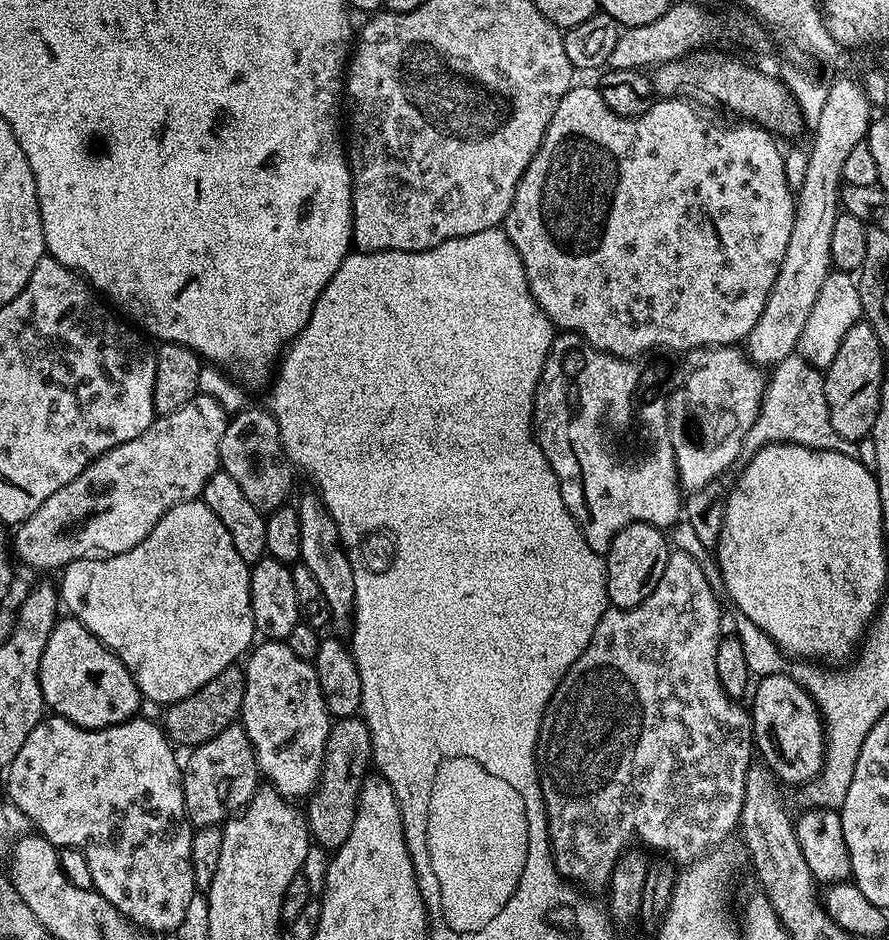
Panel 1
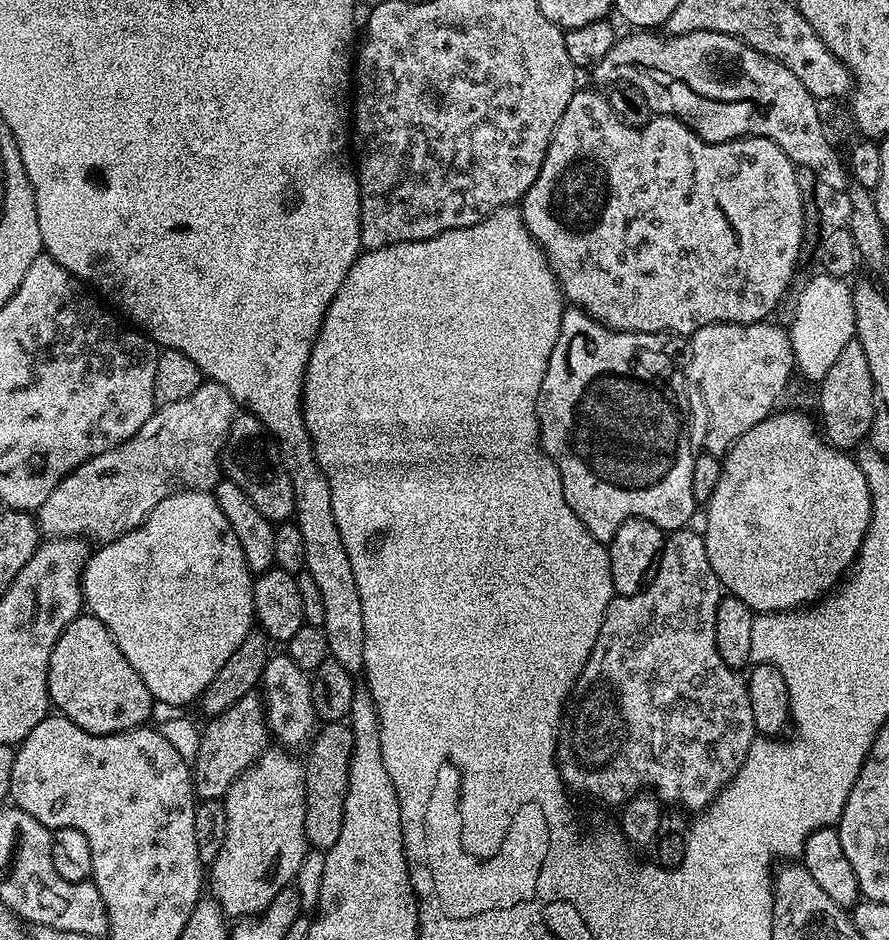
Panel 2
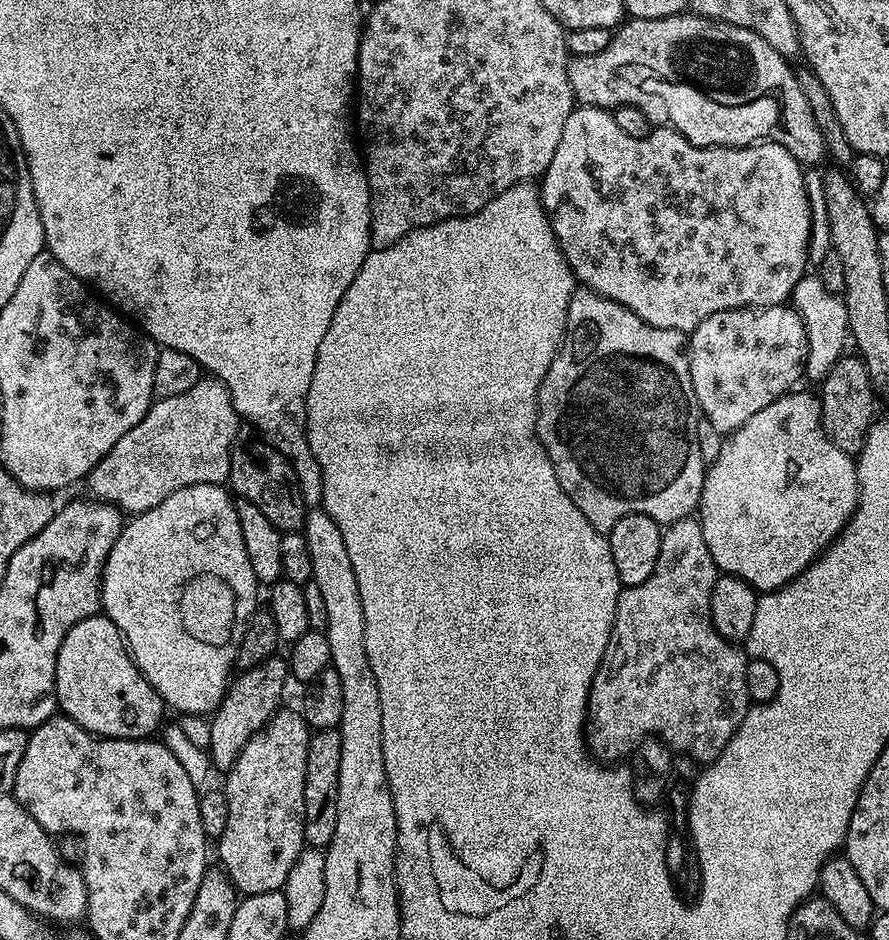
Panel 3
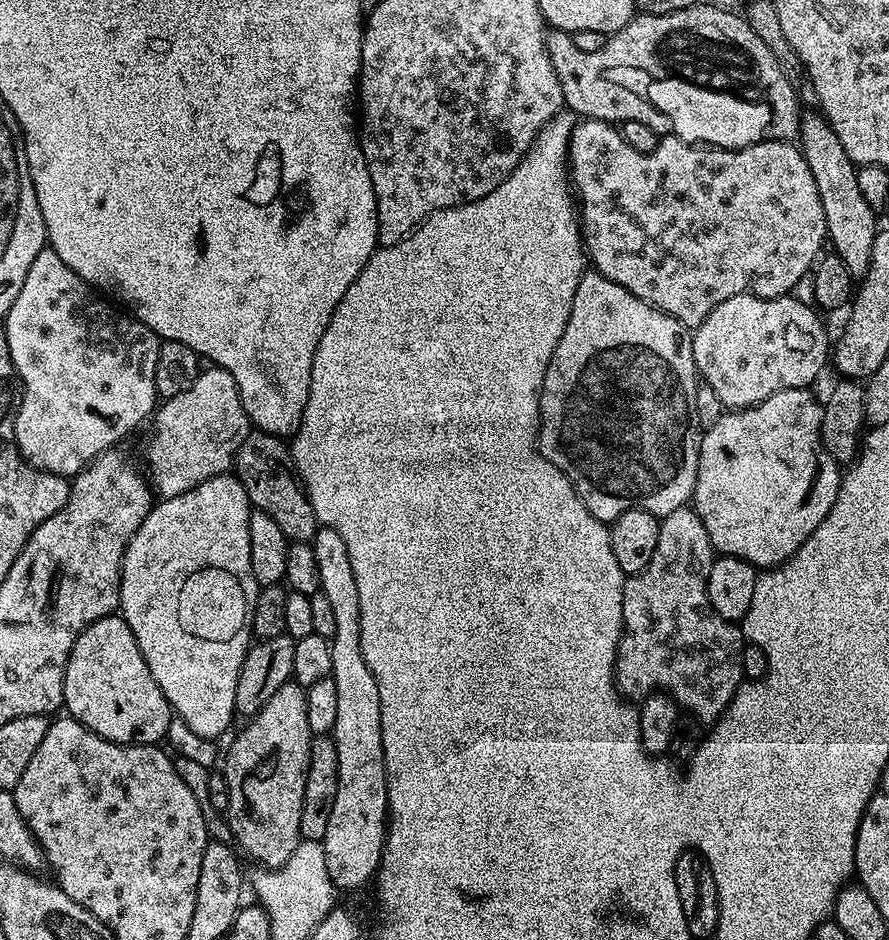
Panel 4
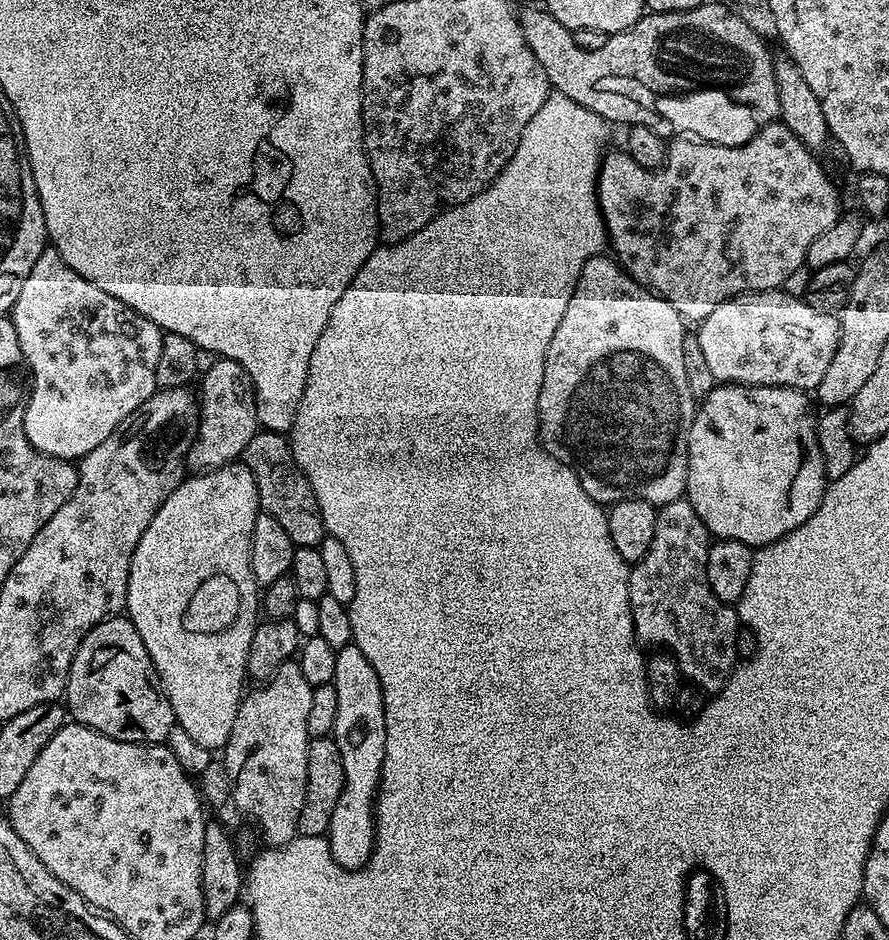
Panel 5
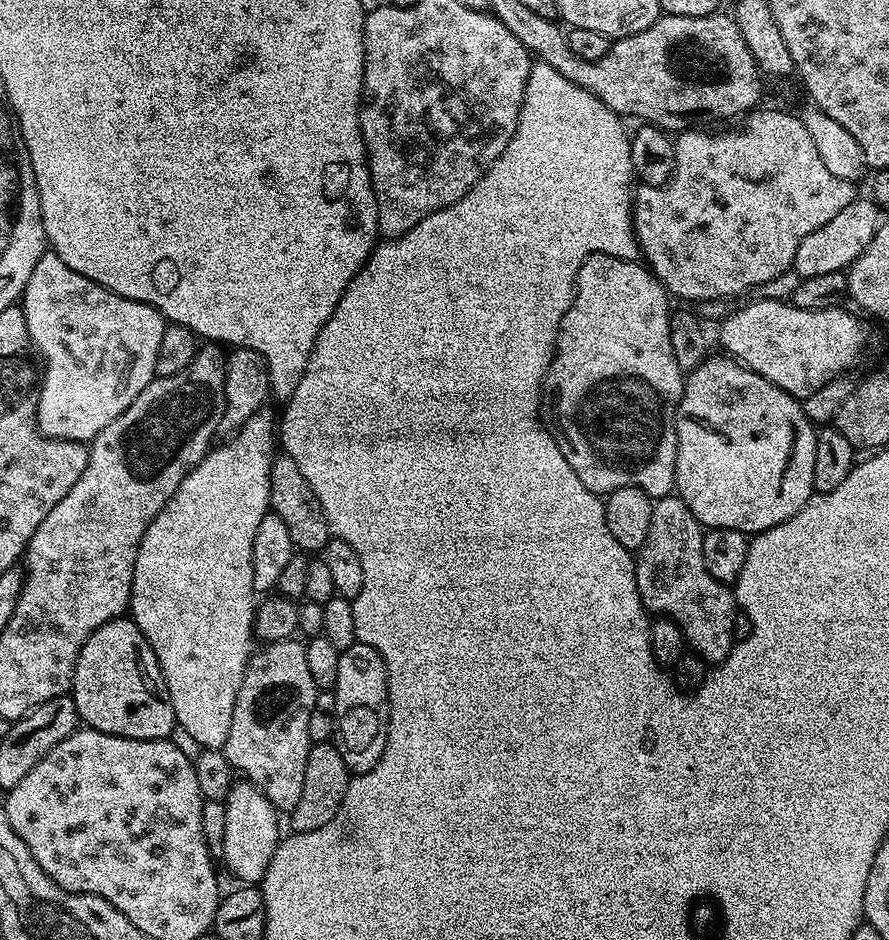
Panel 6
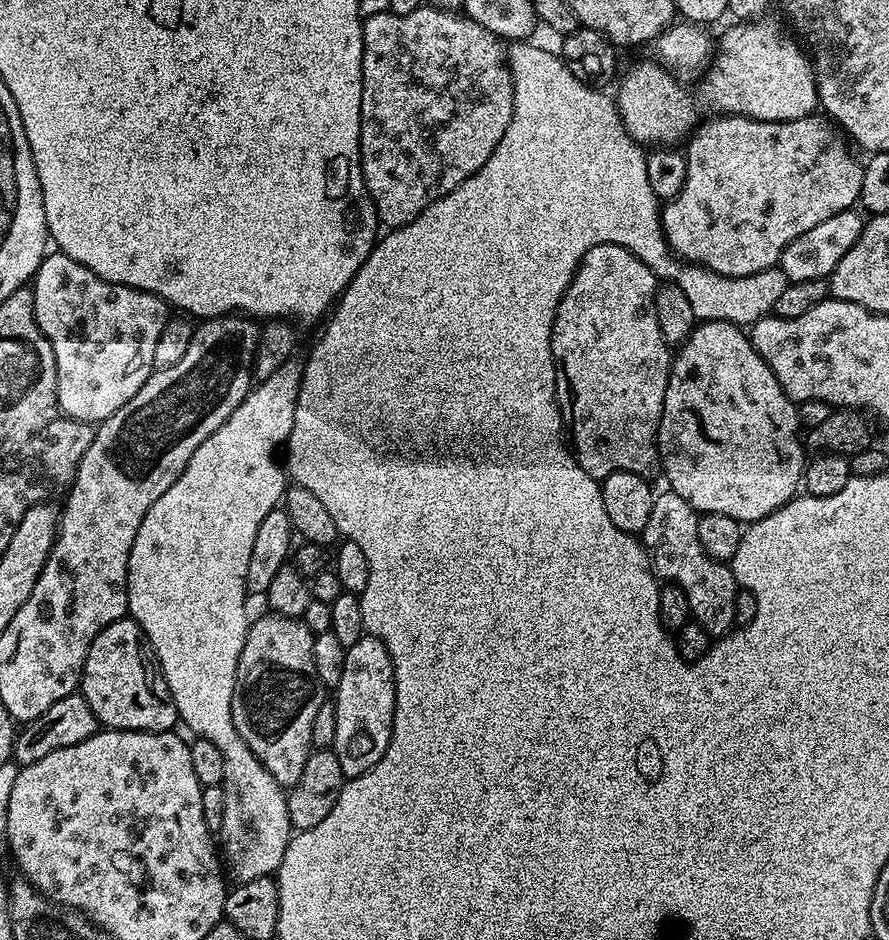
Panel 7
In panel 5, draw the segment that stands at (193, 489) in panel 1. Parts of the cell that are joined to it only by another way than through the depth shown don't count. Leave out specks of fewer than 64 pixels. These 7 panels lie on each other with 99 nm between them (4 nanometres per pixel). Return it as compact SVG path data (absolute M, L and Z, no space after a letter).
M236 360L211 361L213 364L203 369L199 381L198 403L200 406L200 427L196 429L196 441L188 452L187 463L196 470L211 470L224 464L231 464L243 457L250 438L260 428L256 413L256 392L252 389L252 379Z

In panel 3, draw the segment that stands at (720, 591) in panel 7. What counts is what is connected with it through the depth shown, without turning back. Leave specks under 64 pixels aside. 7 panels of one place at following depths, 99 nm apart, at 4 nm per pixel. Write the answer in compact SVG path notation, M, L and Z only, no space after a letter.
M689 518L667 525L661 531L662 546L658 550L658 562L654 562L654 574L641 584L629 584L621 587L618 606L614 614L614 626L610 630L610 642L606 646L606 654L602 654L602 662L592 679L592 689L588 695L588 714L586 717L586 744L591 755L600 762L620 762L624 755L635 753L637 747L646 738L656 737L664 741L673 753L683 754L697 762L711 762L722 754L722 750L730 742L730 738L738 730L742 718L748 713L750 701L746 690L746 666L749 657L739 643L722 638L718 630L714 630L714 622L710 618L710 594L714 590L714 582L718 569L714 558L710 558L710 550L706 550L706 538L702 538L702 526L699 519Z

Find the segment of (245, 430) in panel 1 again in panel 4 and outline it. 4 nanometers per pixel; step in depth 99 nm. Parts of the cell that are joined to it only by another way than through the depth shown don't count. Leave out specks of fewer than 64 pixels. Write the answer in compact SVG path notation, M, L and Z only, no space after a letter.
M259 430L249 431L248 437L236 451L234 475L242 482L253 509L270 514L288 541L311 542L315 538L318 525L314 506L310 506L310 498L296 475L289 445L281 437Z

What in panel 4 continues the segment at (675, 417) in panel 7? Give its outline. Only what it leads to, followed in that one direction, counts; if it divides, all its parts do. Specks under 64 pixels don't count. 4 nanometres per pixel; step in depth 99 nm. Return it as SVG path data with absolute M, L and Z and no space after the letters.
M787 388L749 408L725 411L699 437L700 457L691 507L696 509L713 549L721 556L742 558L757 569L778 567L794 555L830 514L840 489L841 465L832 459L820 437L824 410L808 388Z

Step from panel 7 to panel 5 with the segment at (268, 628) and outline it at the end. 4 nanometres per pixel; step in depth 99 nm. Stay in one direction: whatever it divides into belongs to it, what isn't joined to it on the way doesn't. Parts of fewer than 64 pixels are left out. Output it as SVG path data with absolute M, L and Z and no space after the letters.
M295 659L278 666L271 678L241 699L234 718L234 730L230 730L230 738L222 749L222 762L226 766L226 774L230 774L231 803L256 823L268 846L288 844L298 835L298 814L302 814L302 802L306 802L306 758L310 739L306 717L310 715L312 690Z

